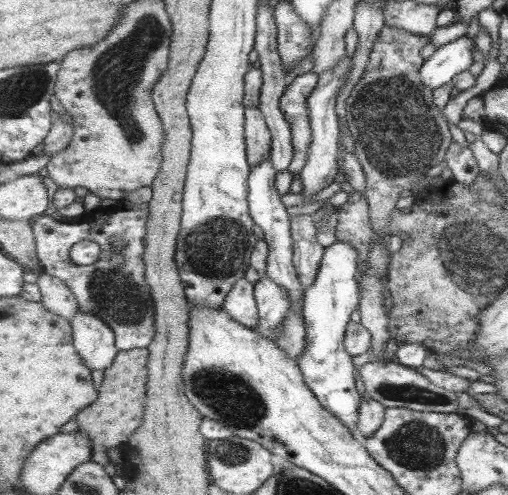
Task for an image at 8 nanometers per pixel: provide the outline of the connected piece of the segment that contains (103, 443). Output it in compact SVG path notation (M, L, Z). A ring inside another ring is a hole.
M138 348L130 352L119 351L110 368L104 371L104 380L100 386L99 398L94 405L84 409L84 413L94 415L78 415L80 432L91 437L93 441L93 459L100 465L113 463L108 457L108 449L120 447L132 434L136 433L145 420L147 407L147 391L150 377L149 349Z

